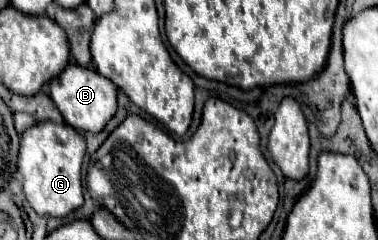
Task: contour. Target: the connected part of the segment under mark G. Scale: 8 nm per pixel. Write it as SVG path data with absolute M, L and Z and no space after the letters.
M43 121L43 123L35 123L21 135L17 171L23 177L23 195L29 201L29 205L35 209L35 213L49 217L65 217L67 213L83 205L83 181L81 181L83 157L85 157L85 141L77 131L73 131L67 125L61 127L51 121Z

